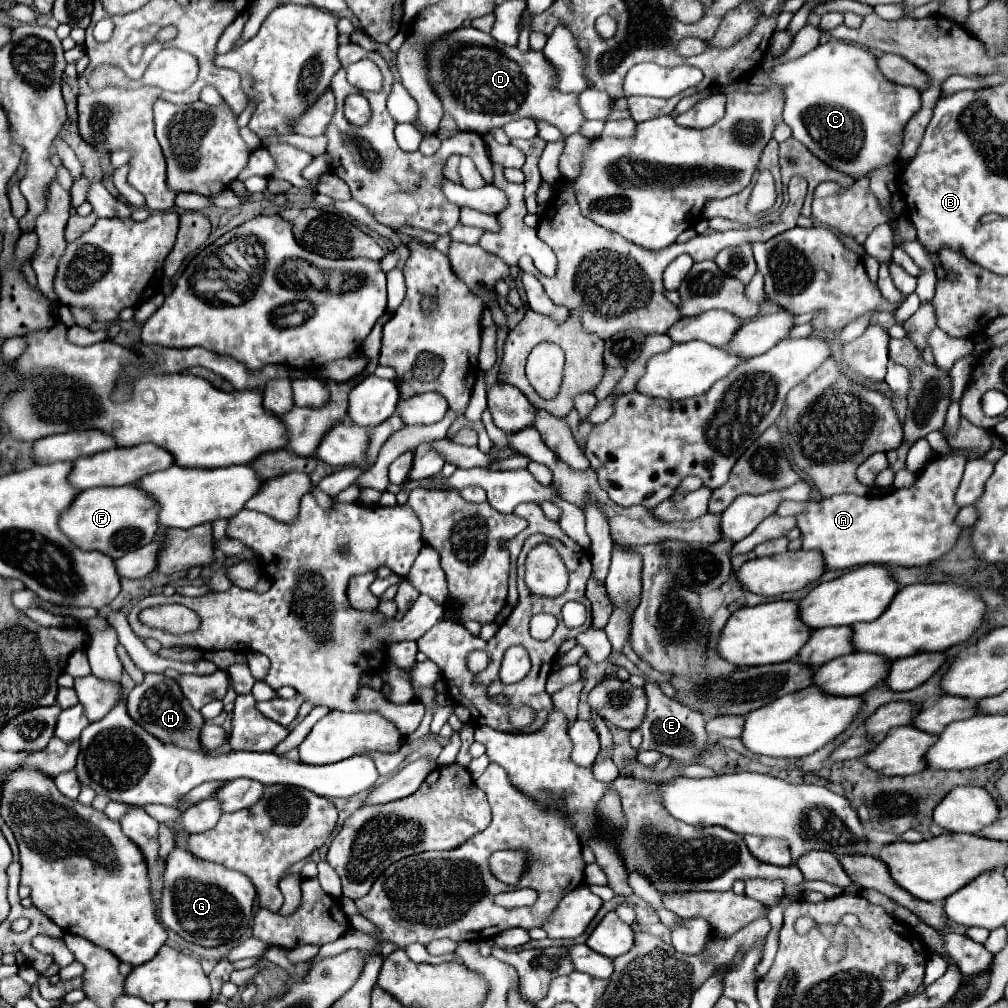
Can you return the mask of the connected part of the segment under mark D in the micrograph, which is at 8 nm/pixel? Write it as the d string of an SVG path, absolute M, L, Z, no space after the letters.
M474 27L458 29L444 37L440 45L432 45L428 69L436 95L444 103L444 111L456 119L460 131L486 135L494 127L528 117L548 121L564 135L572 135L580 133L586 121L578 105L578 93L562 93L556 89L558 73L542 51L520 51L518 47L500 45L492 35Z

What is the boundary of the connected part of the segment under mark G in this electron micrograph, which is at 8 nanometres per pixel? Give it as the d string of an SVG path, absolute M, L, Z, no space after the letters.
M176 847L166 859L160 921L184 941L202 947L218 947L238 941L250 927L254 897L256 889L246 875L226 869L218 863L198 859L186 849Z

